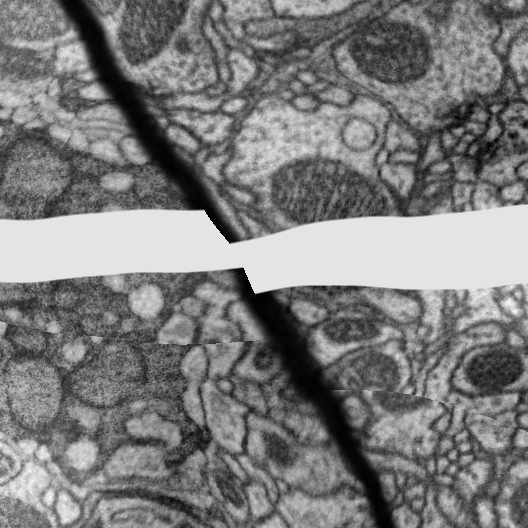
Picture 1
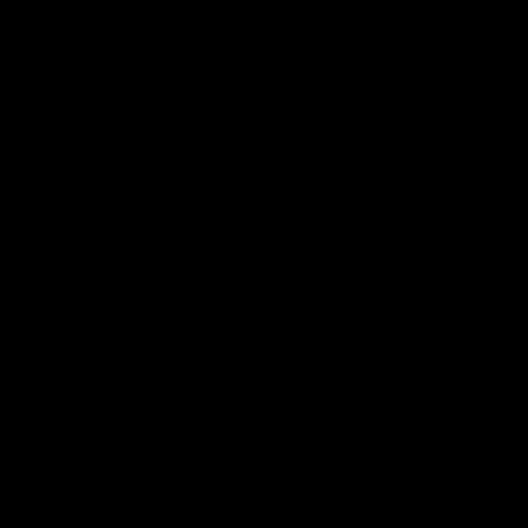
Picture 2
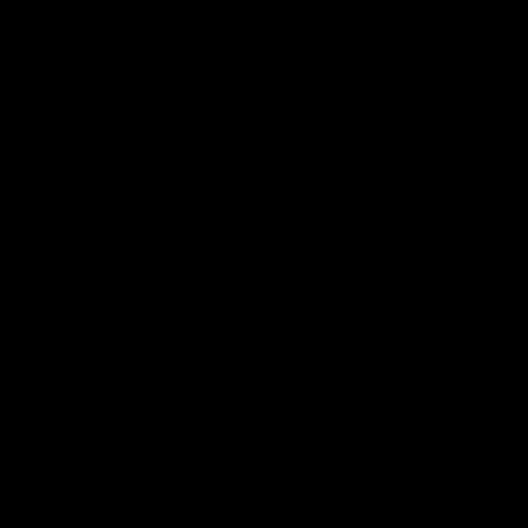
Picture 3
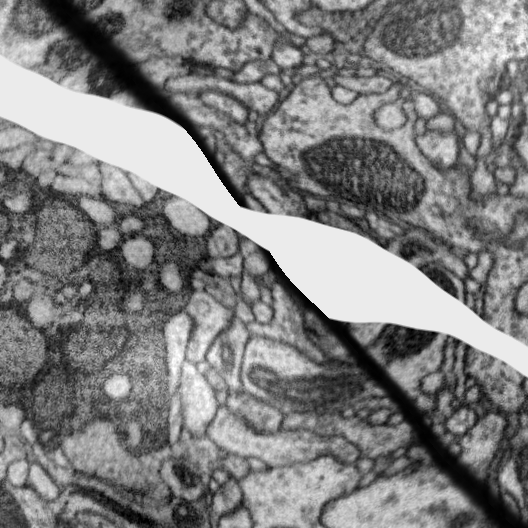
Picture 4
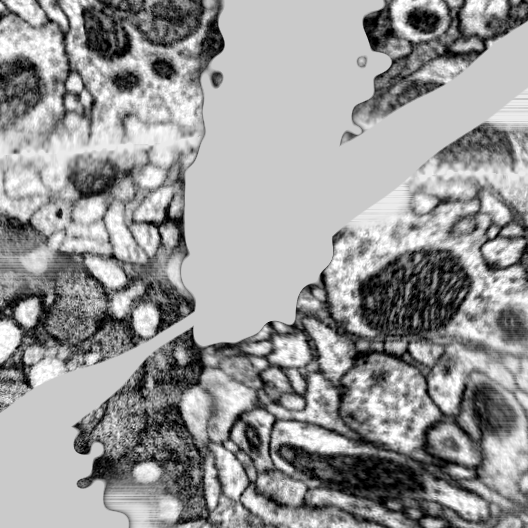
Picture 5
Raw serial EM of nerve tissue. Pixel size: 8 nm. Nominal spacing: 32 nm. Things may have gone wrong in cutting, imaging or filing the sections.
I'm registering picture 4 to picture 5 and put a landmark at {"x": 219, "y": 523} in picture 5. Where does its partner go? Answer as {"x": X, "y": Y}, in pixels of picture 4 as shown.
{"x": 182, "y": 456}

